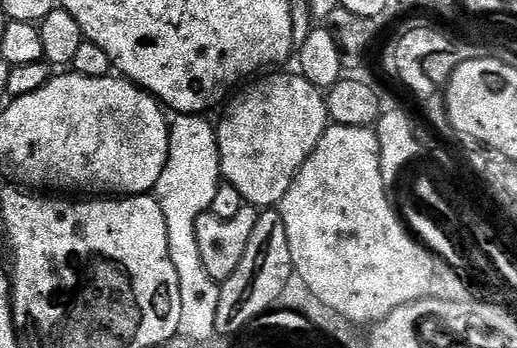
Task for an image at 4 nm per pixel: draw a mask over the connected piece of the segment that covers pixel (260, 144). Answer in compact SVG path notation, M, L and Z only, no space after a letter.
M278 72L276 76L270 76L258 84L244 90L241 89L236 95L233 95L229 102L225 105L225 112L220 120L217 121L217 134L216 139L219 144L219 156L220 156L220 172L221 177L232 187L237 188L239 195L242 196L244 202L247 205L252 205L257 208L272 208L279 205L279 202L285 198L286 192L290 188L290 184L293 182L294 176L300 171L302 164L305 163L314 148L318 144L318 140L324 135L325 131L330 125L330 119L328 116L328 106L325 97L316 90L306 79L299 75L299 73L292 72L292 74L280 74L284 72Z

